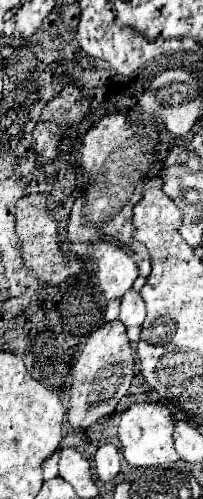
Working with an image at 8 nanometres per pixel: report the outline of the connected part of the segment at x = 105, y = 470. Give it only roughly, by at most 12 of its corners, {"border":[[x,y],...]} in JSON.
{"border":[[115,445],[95,453],[95,473],[109,483],[119,475],[121,455]]}

